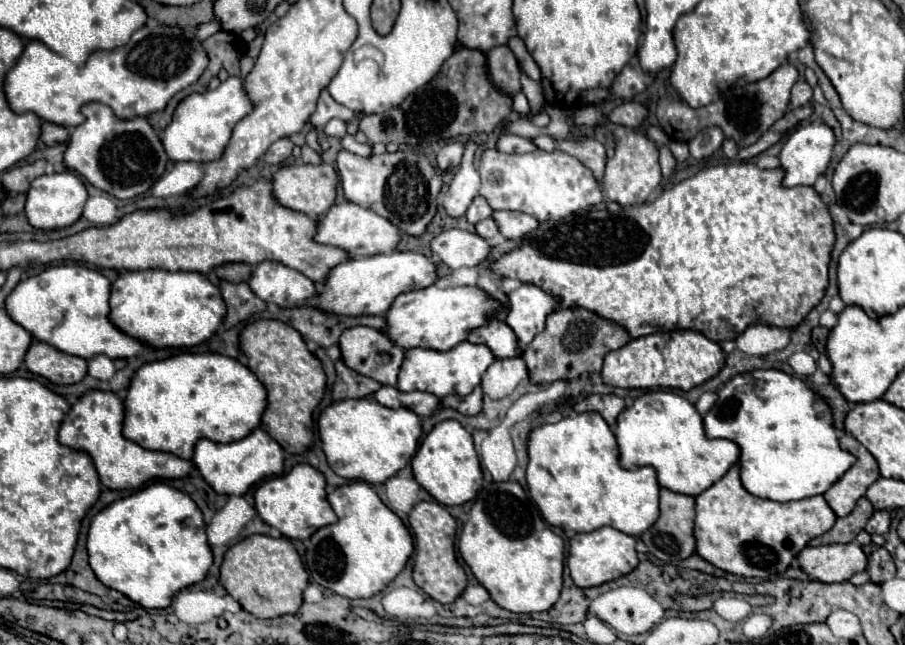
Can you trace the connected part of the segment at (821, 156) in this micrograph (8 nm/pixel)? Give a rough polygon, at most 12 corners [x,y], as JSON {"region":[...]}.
{"region":[[822,121],[792,131],[778,155],[782,185],[812,185],[834,133]]}

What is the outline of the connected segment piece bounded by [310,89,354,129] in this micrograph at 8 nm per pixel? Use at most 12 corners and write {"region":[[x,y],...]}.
{"region":[[328,91],[320,93],[318,107],[310,117],[314,129],[322,129],[330,119],[350,121],[348,107],[336,103]]}

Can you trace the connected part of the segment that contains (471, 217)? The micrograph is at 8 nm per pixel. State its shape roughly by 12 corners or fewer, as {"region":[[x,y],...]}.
{"region":[[476,197],[466,211],[466,219],[474,225],[492,215],[486,199]]}

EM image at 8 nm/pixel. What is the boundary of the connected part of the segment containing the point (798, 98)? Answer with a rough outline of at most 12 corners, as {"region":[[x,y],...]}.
{"region":[[806,81],[792,87],[792,105],[810,103],[812,89]]}

